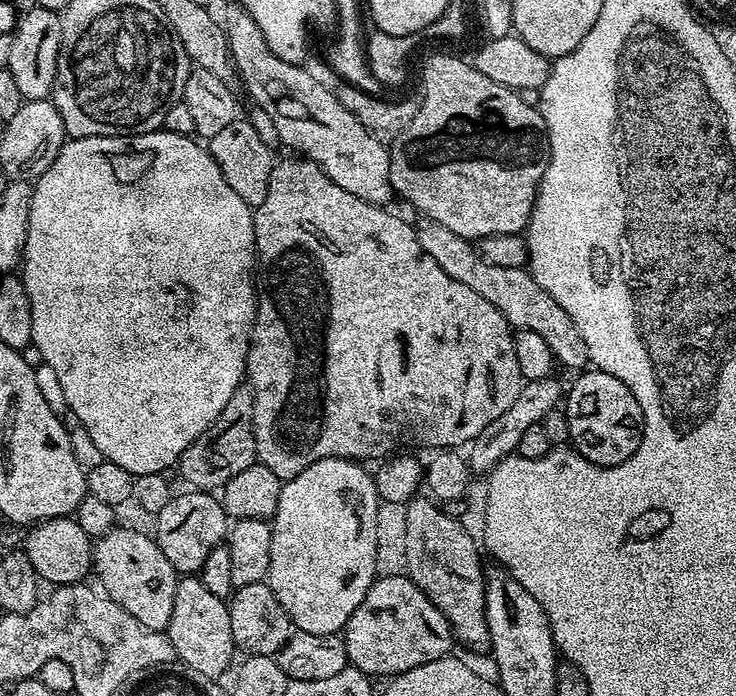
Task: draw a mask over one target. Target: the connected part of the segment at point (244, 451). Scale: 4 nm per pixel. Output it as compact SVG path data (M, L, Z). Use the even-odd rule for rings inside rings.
M241 382L238 390L230 394L230 402L226 402L226 410L214 418L214 422L186 450L179 458L178 469L187 487L192 490L220 490L234 478L234 474L242 474L242 470L257 463L256 443L254 442L254 394L252 385Z

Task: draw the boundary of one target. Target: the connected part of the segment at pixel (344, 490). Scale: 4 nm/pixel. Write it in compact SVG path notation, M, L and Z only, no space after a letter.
M322 458L280 485L276 512L270 518L270 570L266 583L293 625L306 634L343 633L350 614L362 606L366 590L376 581L376 531L380 528L382 501L373 473L364 468L355 460Z

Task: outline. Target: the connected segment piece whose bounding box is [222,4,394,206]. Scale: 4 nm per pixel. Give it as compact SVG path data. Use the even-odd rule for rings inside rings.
M233 4L227 8L224 16L222 15L222 27L225 31L225 36L227 38L228 49L231 52L233 64L236 67L237 75L240 81L240 84L244 86L245 90L248 92L249 96L254 100L252 101L255 104L255 107L258 107L267 114L267 117L270 118L272 124L273 132L276 134L277 141L282 145L286 145L294 150L298 150L299 155L305 156L307 159L312 160L316 165L319 166L327 177L331 181L334 181L344 190L350 192L350 194L355 194L358 198L362 198L363 201L368 201L371 204L379 204L381 206L387 205L388 200L393 199L394 193L392 191L392 183L389 180L389 158L391 156L391 151L387 148L387 145L383 142L380 142L358 122L356 117L354 117L338 100L335 91L328 88L323 88L319 85L310 74L308 74L306 68L300 64L292 64L288 62L282 62L273 52L270 50L269 46L266 44L266 40L262 36L262 30L258 29L258 24L254 22L254 18L245 11L243 7L239 4Z

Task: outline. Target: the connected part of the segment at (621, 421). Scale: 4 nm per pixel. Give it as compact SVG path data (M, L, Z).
M584 370L572 384L572 389L566 392L566 411L568 414L568 435L571 447L579 455L583 456L589 464L597 464L603 468L618 466L626 462L638 450L644 433L644 419L642 418L642 406L638 406L638 398L630 394L630 390L614 374L606 374L599 370Z

